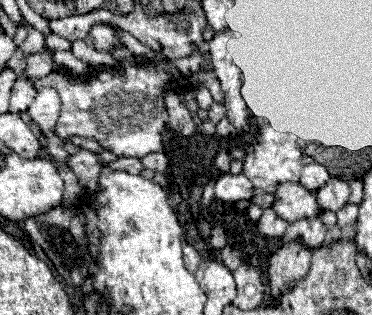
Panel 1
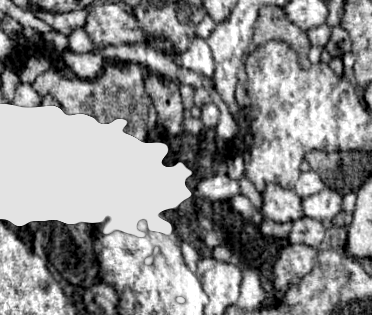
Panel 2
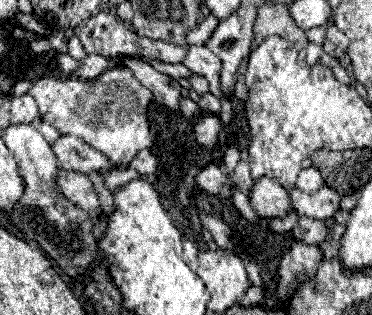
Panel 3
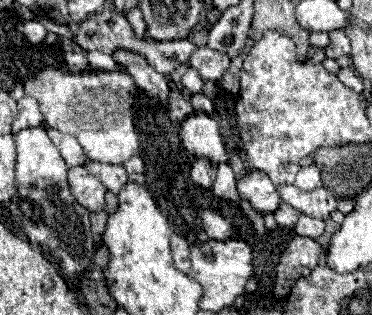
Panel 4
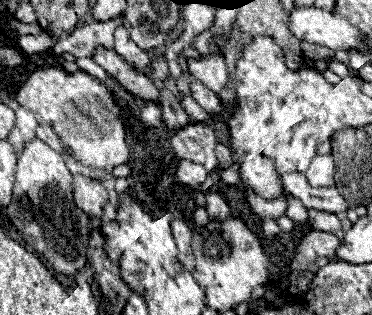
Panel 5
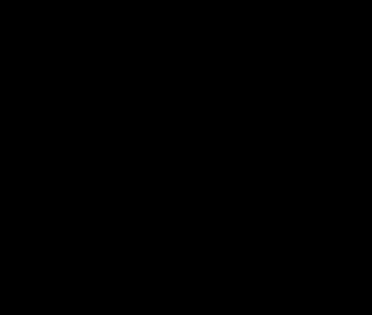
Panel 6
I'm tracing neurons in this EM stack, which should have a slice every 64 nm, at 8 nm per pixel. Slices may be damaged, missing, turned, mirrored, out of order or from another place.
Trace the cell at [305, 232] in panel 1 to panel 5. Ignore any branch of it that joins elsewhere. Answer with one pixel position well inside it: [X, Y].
[323, 222]

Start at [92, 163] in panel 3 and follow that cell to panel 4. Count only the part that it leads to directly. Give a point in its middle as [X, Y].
[72, 150]

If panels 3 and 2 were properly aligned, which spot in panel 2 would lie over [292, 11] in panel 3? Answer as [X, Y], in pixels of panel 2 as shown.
[294, 11]

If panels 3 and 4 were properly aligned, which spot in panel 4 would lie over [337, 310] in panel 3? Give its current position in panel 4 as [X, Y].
[330, 303]

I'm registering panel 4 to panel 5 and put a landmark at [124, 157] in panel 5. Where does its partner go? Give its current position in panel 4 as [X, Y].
[130, 150]

